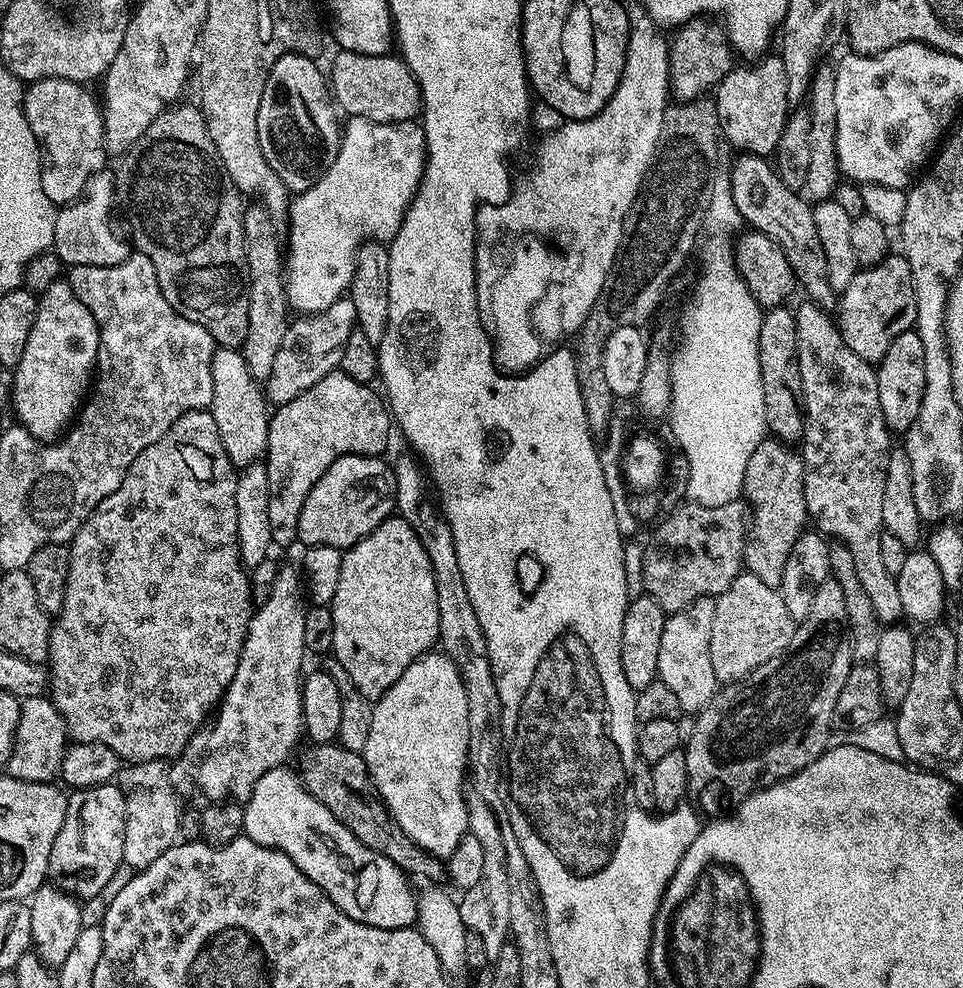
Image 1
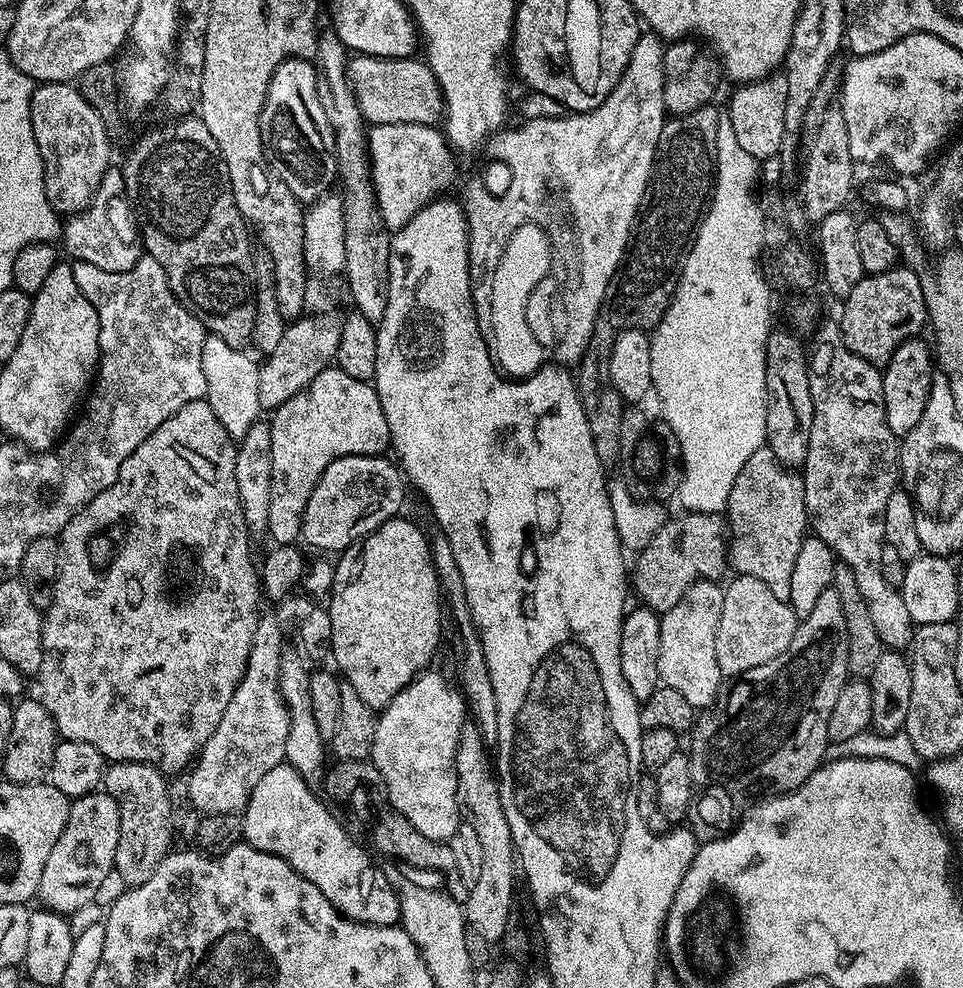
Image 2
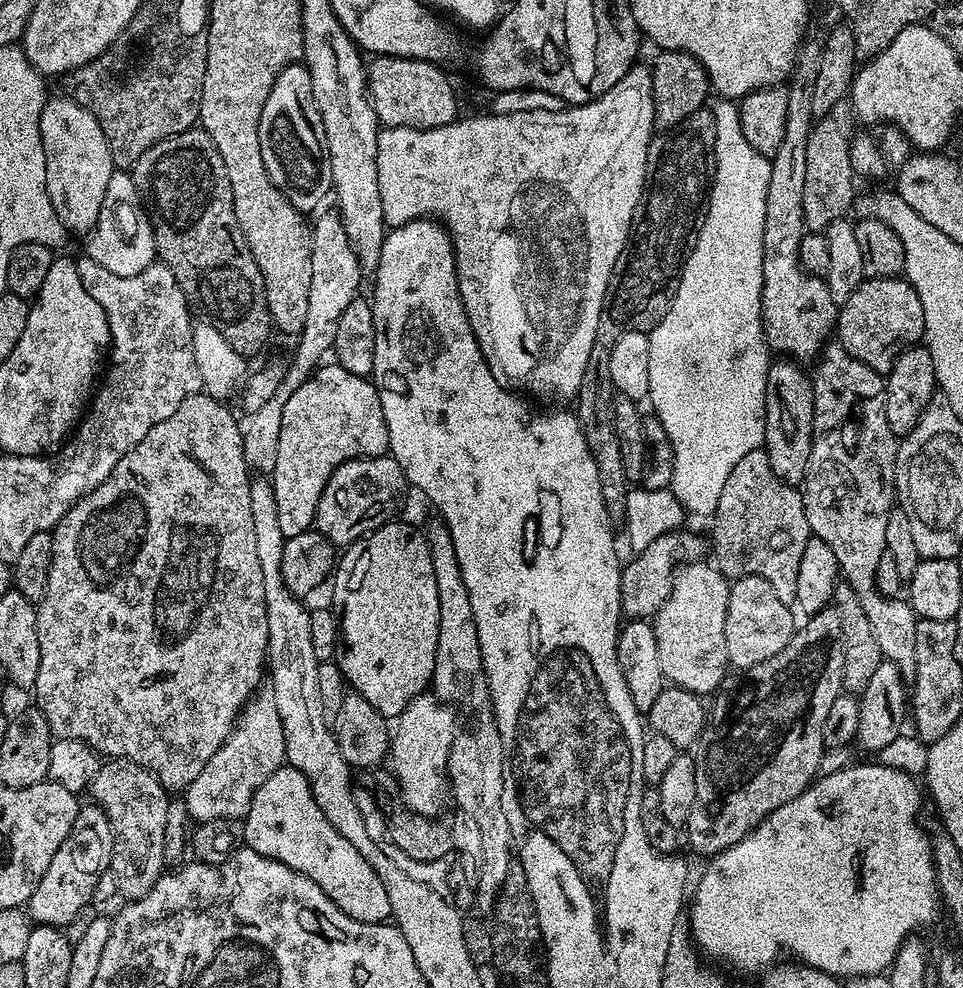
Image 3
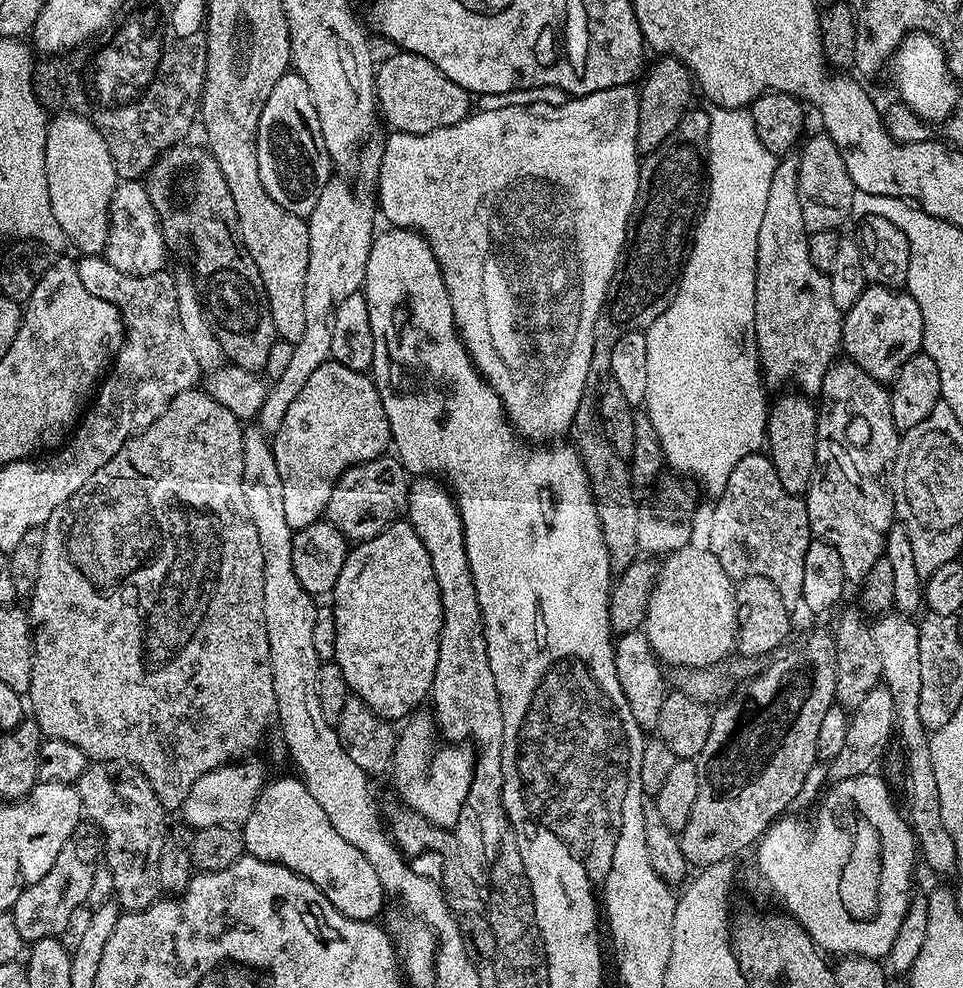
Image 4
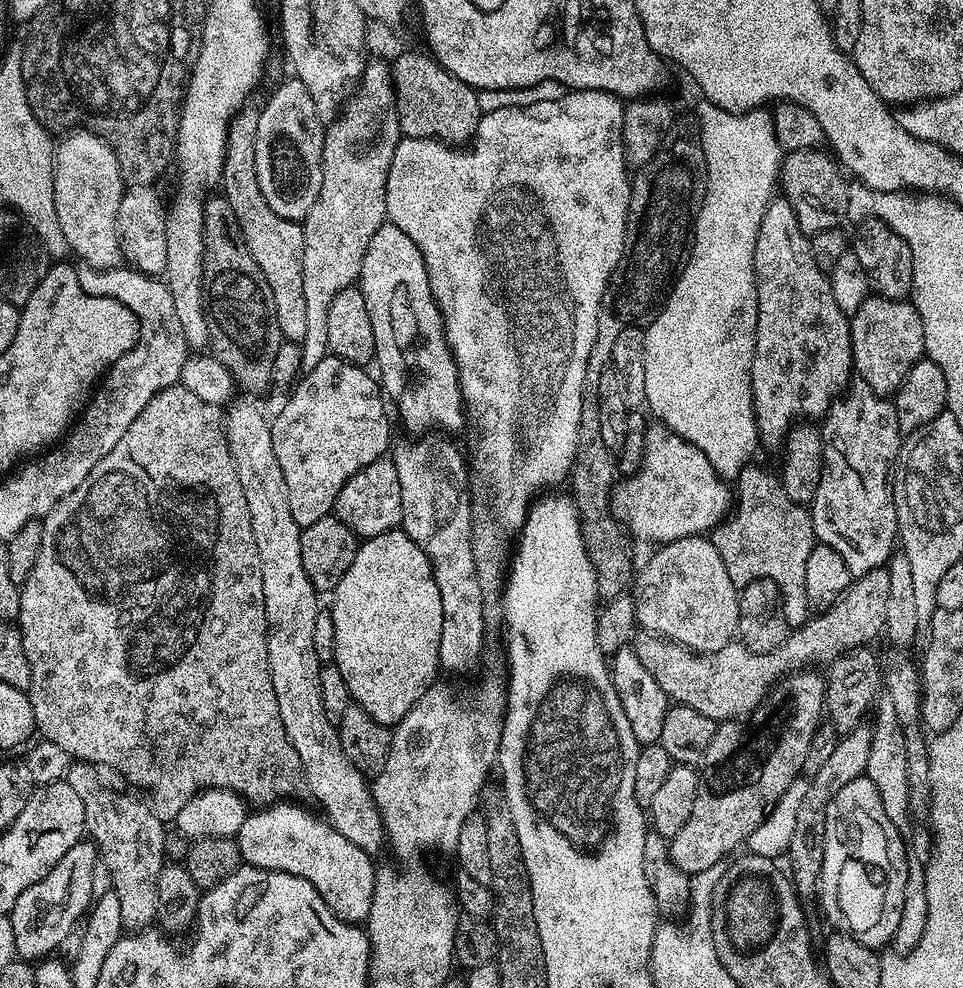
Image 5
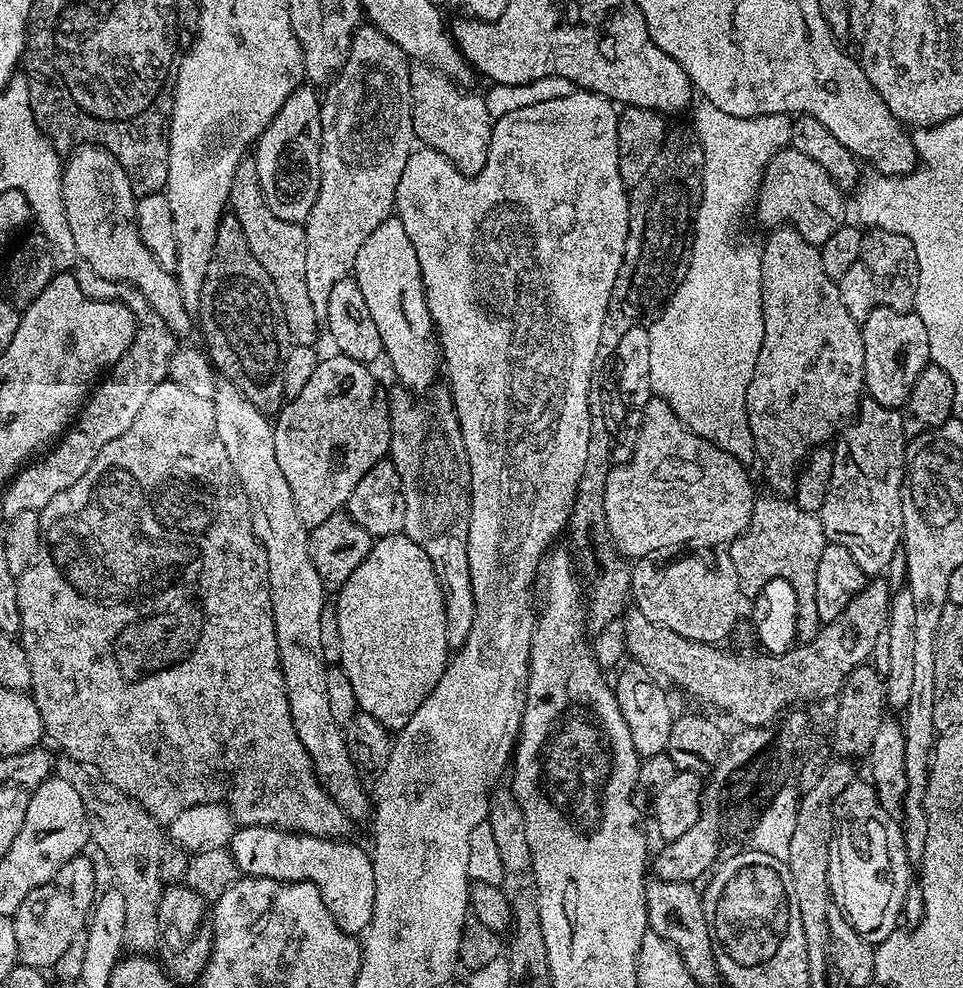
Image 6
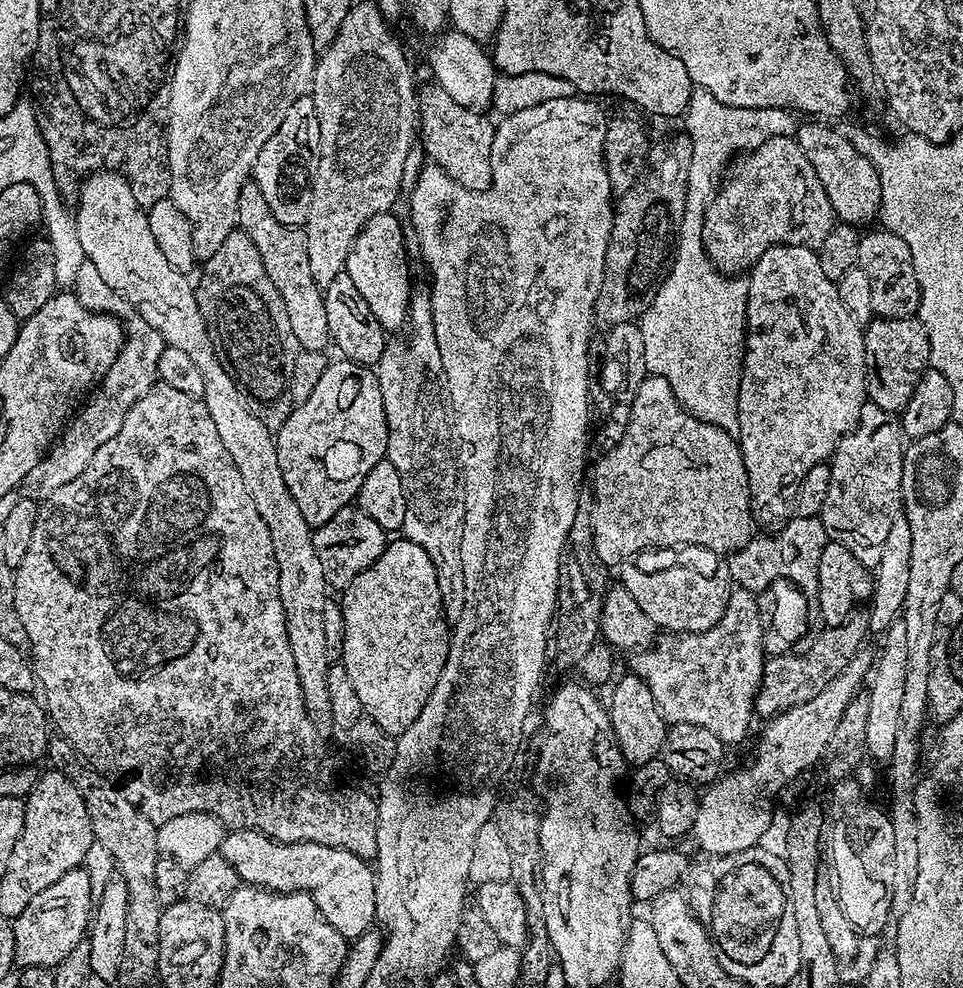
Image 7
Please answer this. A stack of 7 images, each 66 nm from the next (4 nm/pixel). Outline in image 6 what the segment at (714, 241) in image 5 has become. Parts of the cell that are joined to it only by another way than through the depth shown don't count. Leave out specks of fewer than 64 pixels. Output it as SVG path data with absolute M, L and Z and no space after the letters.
M701 99L695 105L696 113L693 114L691 123L694 125L698 138L702 142L704 151L704 170L702 182L702 194L700 195L700 205L696 208L693 221L693 234L690 238L690 253L688 255L688 269L684 279L680 281L677 288L671 289L666 303L659 316L653 319L648 333L650 334L650 386L653 393L659 399L665 400L674 410L674 414L683 424L688 425L688 429L702 438L711 440L717 444L723 452L728 452L736 457L737 460L747 461L747 456L753 455L752 431L748 425L748 411L746 410L746 390L750 386L750 378L754 378L754 366L758 362L758 350L762 350L762 334L764 333L764 323L762 322L762 266L760 265L760 248L752 244L740 244L736 237L736 219L743 214L744 210L753 205L760 186L760 181L764 179L764 167L772 161L773 156L781 148L788 144L792 120L787 115L782 116L755 116L754 118L734 118L734 114L726 114L723 110L718 110L709 100Z

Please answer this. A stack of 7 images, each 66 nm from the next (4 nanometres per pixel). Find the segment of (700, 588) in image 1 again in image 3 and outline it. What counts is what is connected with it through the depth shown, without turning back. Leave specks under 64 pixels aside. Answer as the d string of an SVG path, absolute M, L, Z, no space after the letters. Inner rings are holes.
M685 530L662 534L637 551L633 560L623 565L620 574L620 610L628 620L648 620L660 611L676 581L676 573L685 564L700 562L706 556L706 540ZM705 552L705 556L704 556Z

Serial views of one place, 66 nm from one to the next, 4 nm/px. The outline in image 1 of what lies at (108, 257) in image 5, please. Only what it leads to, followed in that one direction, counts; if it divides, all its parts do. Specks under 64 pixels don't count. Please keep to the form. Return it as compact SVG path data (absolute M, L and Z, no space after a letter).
M46 78L45 80L34 80L31 81L25 87L24 90L24 113L26 114L26 122L30 122L30 130L34 130L34 138L40 144L40 151L43 159L46 161L46 167L41 171L40 177L42 178L42 190L46 190L46 198L50 198L50 202L57 206L63 206L72 203L74 200L79 200L84 194L84 188L88 184L88 179L94 175L95 172L105 171L106 164L106 153L104 150L104 118L102 115L101 105L94 97L88 93L89 89L83 84L75 84L69 80L63 80L62 78Z

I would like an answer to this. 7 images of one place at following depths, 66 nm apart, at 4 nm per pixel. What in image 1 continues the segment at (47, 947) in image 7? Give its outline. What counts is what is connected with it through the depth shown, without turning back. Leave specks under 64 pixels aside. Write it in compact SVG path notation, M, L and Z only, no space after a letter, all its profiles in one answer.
M109 782L75 789L68 796L66 818L54 846L50 850L48 871L53 877L60 876L64 891L71 892L81 901L99 897L106 882L124 863L122 842L126 834L126 798L119 783Z

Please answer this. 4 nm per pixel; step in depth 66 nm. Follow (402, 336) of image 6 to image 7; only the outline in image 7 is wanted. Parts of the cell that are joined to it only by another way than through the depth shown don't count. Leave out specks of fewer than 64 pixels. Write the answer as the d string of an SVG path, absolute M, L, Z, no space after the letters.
M395 211L379 212L365 222L356 235L348 254L346 271L354 286L358 286L366 306L374 310L374 318L385 330L404 328L408 319L408 301L414 291L412 280L408 277L408 252L404 249L404 228L395 216Z

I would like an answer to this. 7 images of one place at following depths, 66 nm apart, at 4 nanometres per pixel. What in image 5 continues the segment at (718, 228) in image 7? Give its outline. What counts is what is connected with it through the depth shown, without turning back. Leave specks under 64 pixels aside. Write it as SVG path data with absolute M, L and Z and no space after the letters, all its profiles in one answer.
M805 150L787 153L780 166L778 184L779 187L784 187L783 199L790 202L798 218L798 226L802 226L804 233L815 234L822 230L839 228L845 223L844 216L849 215L848 190L850 184L841 165L827 151Z

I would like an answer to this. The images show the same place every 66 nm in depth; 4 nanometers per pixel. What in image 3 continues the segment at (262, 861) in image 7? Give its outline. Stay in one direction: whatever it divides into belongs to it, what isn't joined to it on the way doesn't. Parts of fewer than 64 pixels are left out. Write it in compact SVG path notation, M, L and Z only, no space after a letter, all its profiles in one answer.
M285 766L270 774L270 778L258 786L242 823L242 840L247 847L310 878L310 882L350 918L367 924L382 924L391 917L390 898L386 898L386 889L378 874L374 874L370 862L326 822L326 814L318 810L318 802L314 802L310 786L298 769Z

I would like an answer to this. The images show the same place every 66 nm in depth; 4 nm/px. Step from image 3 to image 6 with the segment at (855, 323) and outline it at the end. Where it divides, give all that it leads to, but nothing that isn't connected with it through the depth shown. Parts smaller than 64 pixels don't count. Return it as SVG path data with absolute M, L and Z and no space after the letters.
M877 306L870 310L868 317L860 324L860 333L867 395L887 408L903 409L918 374L922 374L932 359L926 325L914 310L899 312Z

